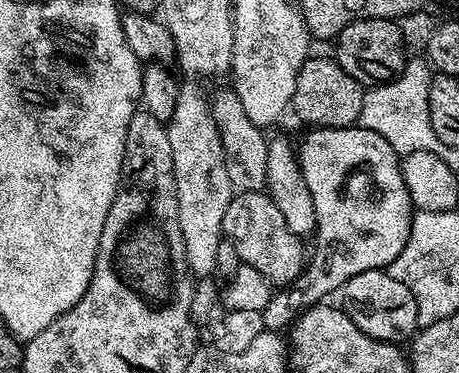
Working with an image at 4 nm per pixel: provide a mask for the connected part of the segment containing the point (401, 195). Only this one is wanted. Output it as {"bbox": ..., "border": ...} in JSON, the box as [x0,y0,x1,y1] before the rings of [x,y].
{"bbox":[263,125,414,332],"border":[[[353,125],[351,127],[314,127],[307,132],[301,143],[298,143],[300,172],[306,177],[306,186],[310,189],[310,197],[314,197],[316,210],[316,256],[307,260],[300,276],[286,289],[277,290],[263,309],[266,331],[283,332],[295,322],[297,315],[307,307],[315,307],[317,303],[327,300],[331,291],[339,292],[350,277],[358,277],[363,271],[387,269],[402,253],[406,241],[410,237],[410,225],[414,208],[404,174],[400,168],[401,156],[378,133],[370,129]]]}

